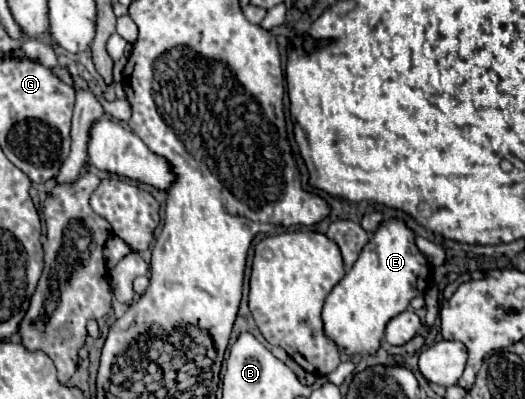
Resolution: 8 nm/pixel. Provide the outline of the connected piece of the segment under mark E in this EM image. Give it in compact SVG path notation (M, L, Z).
M384 220L362 248L354 266L328 294L322 310L326 336L346 354L374 354L380 348L388 320L404 312L412 298L422 296L428 280L430 262L418 250L414 232L402 220Z

